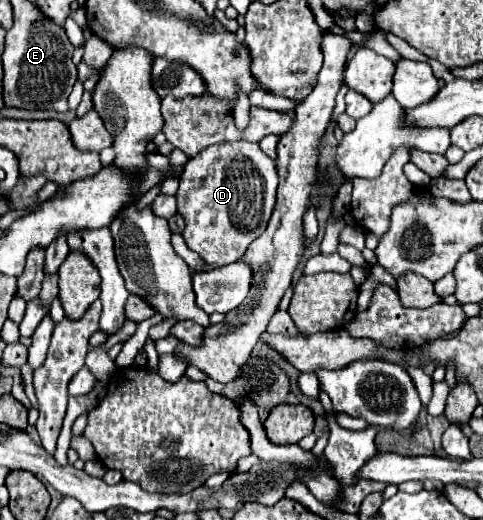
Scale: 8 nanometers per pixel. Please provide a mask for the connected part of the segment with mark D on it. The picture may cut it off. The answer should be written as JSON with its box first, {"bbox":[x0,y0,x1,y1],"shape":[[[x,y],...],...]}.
{"bbox":[176,140,278,270],"shape":[[[246,140],[232,144],[222,142],[190,158],[188,164],[184,166],[184,176],[180,178],[180,188],[176,192],[178,212],[184,218],[182,238],[186,246],[202,258],[208,270],[236,262],[238,258],[244,256],[248,246],[266,230],[276,202],[276,188],[278,188],[276,160],[268,158],[256,142]]]}

